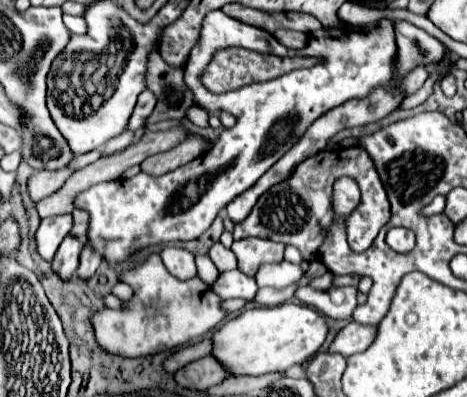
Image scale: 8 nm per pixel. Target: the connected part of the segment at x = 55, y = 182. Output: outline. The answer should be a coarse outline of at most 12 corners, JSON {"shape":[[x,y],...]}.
{"shape":[[34,171],[28,195],[40,201],[58,191],[72,171]]}

